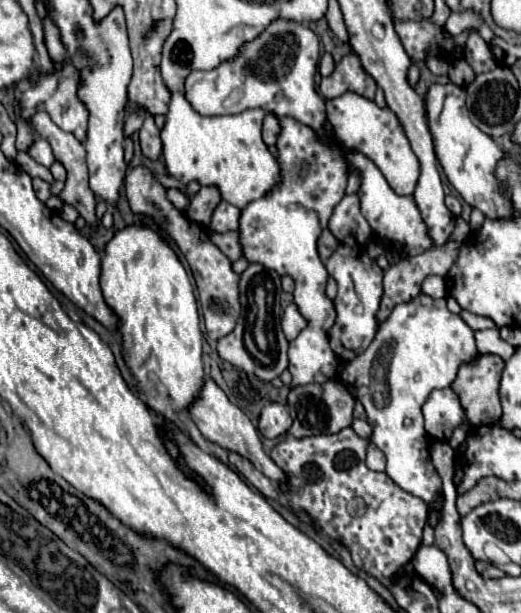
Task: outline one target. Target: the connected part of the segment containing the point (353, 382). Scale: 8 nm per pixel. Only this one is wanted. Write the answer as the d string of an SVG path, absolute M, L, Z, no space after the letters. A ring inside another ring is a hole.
M419 294L417 298L413 298L407 304L399 304L395 306L395 310L391 312L391 316L379 324L379 332L375 336L375 340L371 342L371 346L363 352L363 356L351 360L343 374L341 374L341 382L347 386L347 390L359 398L359 402L365 408L367 414L367 422L373 428L371 434L371 442L383 450L383 454L387 456L387 470L385 474L405 492L421 498L427 508L429 508L429 526L437 526L439 524L439 514L443 508L443 488L441 488L441 476L437 474L435 466L431 464L431 456L429 456L429 438L427 432L423 428L423 404L427 402L427 398L431 396L433 390L437 388L449 388L453 384L453 380L457 378L457 372L463 364L469 364L473 360L477 360L479 350L475 344L475 330L471 330L471 326L457 314L449 312L445 300L433 300L425 294ZM405 418L411 418L409 426L403 426Z

